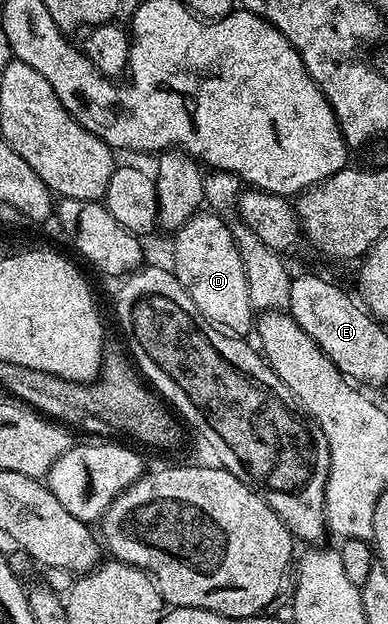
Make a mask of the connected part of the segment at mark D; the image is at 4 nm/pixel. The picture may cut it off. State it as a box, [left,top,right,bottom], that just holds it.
[172,212,255,337]

